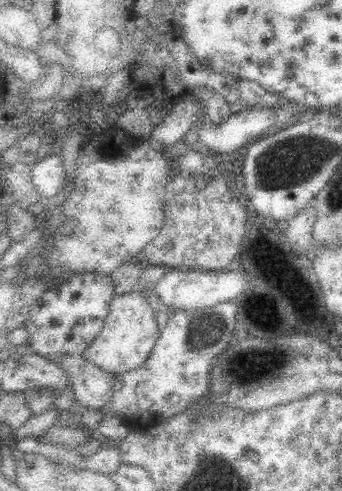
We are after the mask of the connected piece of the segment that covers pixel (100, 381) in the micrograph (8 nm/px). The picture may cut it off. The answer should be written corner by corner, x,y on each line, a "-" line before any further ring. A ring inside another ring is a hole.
85,356
64,357
56,361
66,370
72,384
74,403
97,410
111,404
115,376
89,362

